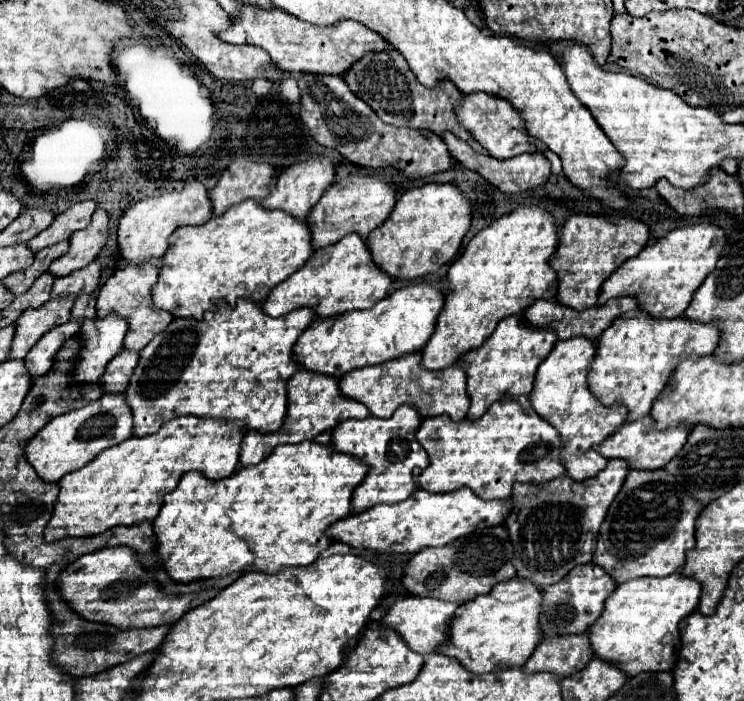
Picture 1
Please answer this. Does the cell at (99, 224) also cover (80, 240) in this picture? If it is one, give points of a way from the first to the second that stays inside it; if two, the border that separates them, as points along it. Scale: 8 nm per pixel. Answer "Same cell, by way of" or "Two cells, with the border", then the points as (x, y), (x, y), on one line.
Same cell, by way of (93, 236)

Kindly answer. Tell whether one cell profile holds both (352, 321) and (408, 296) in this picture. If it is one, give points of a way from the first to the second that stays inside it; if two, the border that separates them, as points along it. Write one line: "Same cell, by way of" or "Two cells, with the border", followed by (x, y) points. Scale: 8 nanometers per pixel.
Same cell, by way of (387, 329), (401, 299)

